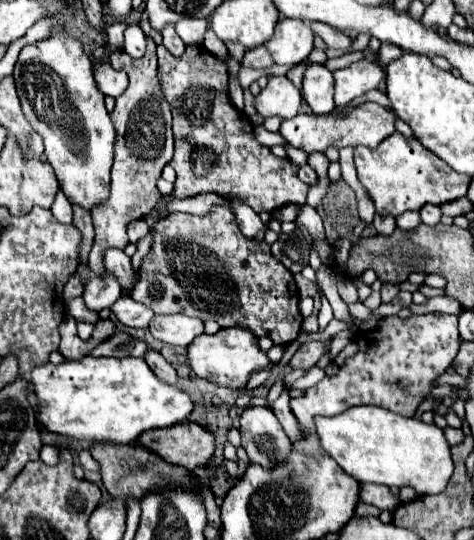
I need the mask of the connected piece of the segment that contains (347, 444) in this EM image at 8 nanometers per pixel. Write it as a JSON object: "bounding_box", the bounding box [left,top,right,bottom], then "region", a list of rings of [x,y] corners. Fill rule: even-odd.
{"bounding_box":[314,404,452,496],"region":[[[360,404],[336,416],[316,416],[314,426],[322,450],[358,482],[412,486],[420,496],[426,496],[440,494],[452,476],[450,444],[436,424],[424,424],[374,404]]]}

